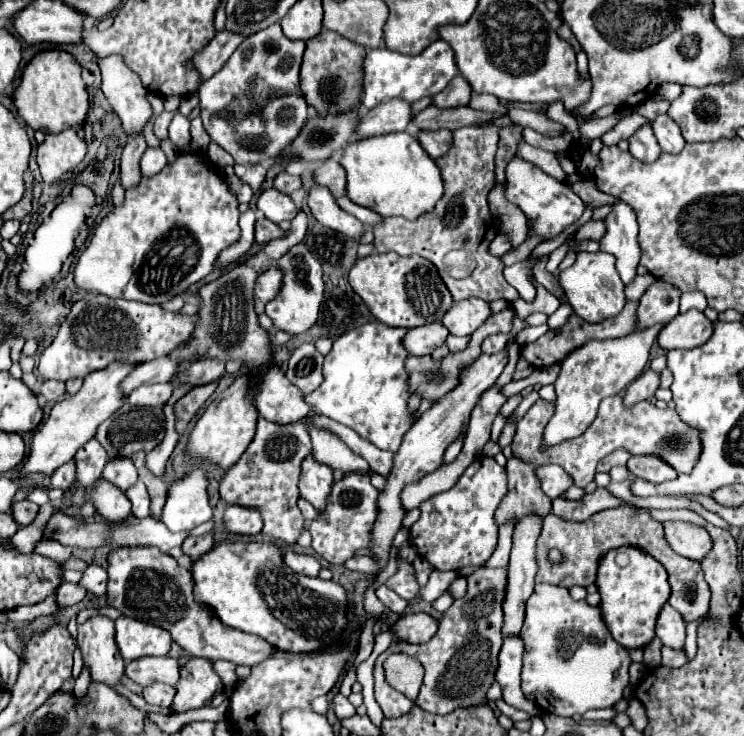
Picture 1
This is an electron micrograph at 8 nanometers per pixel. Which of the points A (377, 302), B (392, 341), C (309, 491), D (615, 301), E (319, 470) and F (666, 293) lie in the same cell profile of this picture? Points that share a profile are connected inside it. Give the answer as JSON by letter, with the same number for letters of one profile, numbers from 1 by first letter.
{"A":1,"B":2,"C":3,"D":4,"E":3,"F":5}

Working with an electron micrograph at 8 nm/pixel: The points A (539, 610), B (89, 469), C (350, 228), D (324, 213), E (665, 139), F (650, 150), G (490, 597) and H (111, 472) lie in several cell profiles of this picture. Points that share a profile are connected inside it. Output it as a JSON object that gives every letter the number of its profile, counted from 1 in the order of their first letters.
{"A":1,"B":2,"C":3,"D":3,"E":4,"F":5,"G":6,"H":7}

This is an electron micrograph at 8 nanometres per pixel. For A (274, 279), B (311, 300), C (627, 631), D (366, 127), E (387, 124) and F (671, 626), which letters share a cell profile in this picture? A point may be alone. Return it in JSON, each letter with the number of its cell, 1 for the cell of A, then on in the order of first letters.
{"A":1,"B":2,"C":3,"D":4,"E":4,"F":5}

